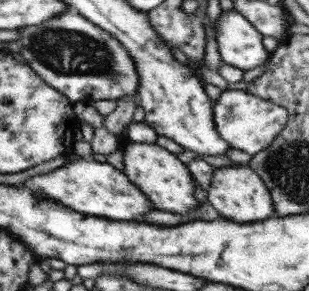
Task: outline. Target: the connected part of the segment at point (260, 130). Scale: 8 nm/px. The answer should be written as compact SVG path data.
M226 90L213 105L213 117L220 138L230 148L254 156L273 144L288 122L289 114L284 107L251 95L245 90Z

